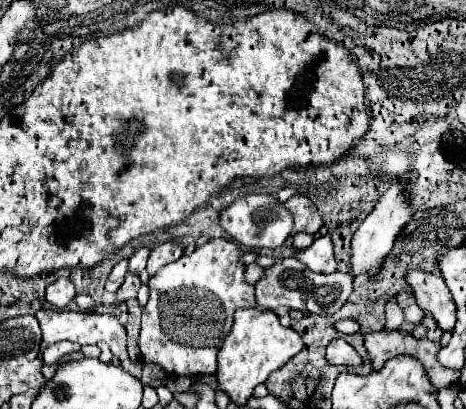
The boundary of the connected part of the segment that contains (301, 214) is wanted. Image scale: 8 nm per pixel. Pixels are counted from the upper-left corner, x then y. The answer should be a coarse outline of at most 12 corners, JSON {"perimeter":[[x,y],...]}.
{"perimeter":[[295,194],[285,206],[295,216],[293,232],[317,234],[323,218],[315,204]]}

